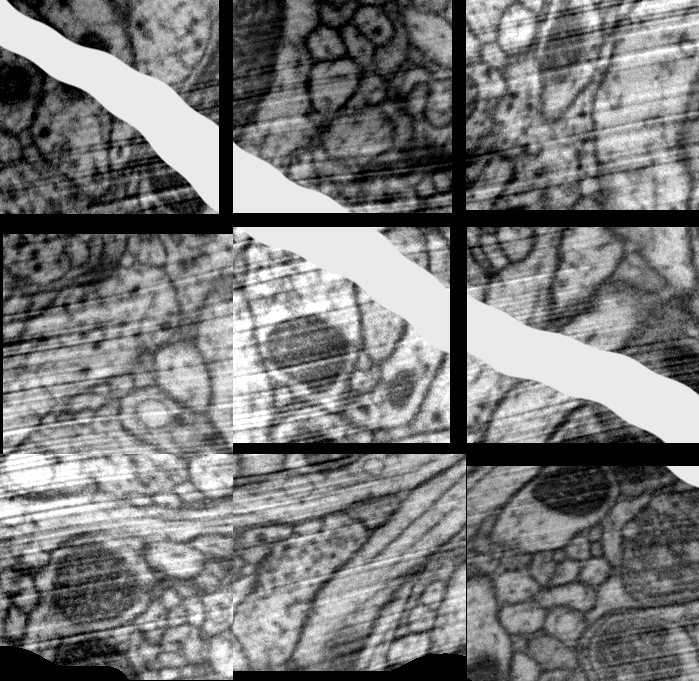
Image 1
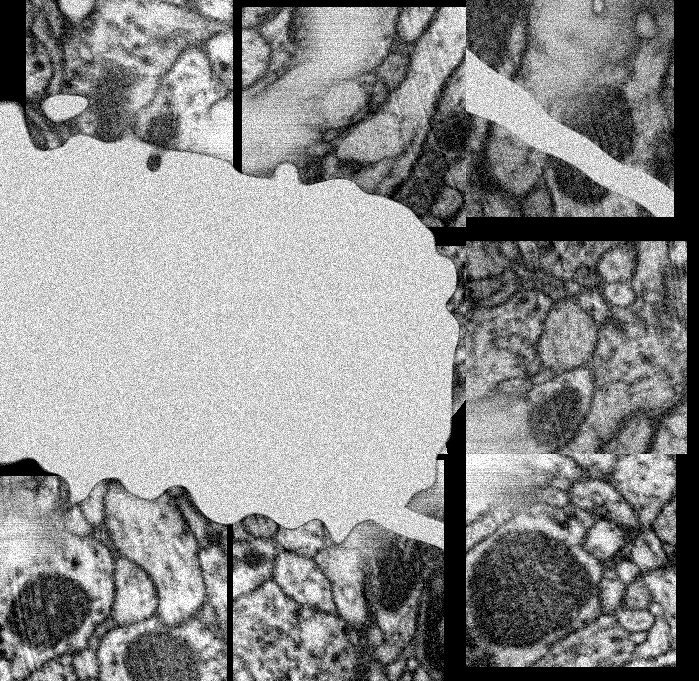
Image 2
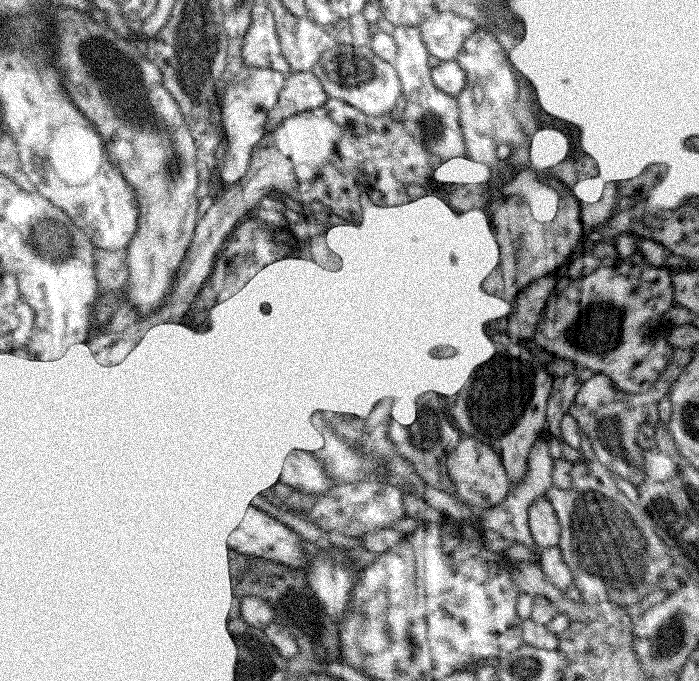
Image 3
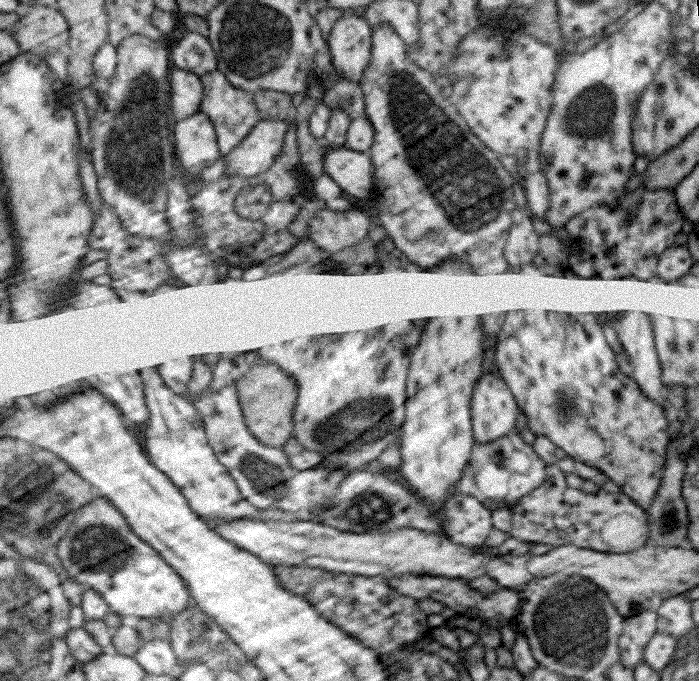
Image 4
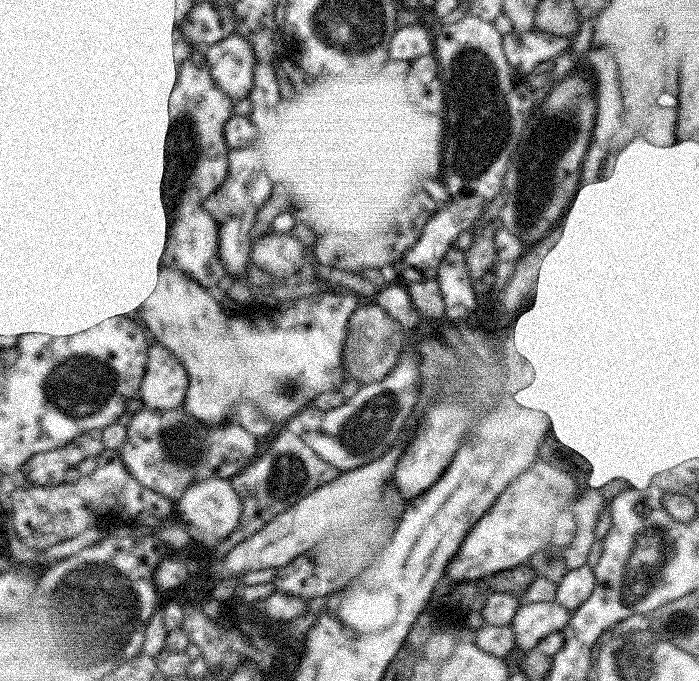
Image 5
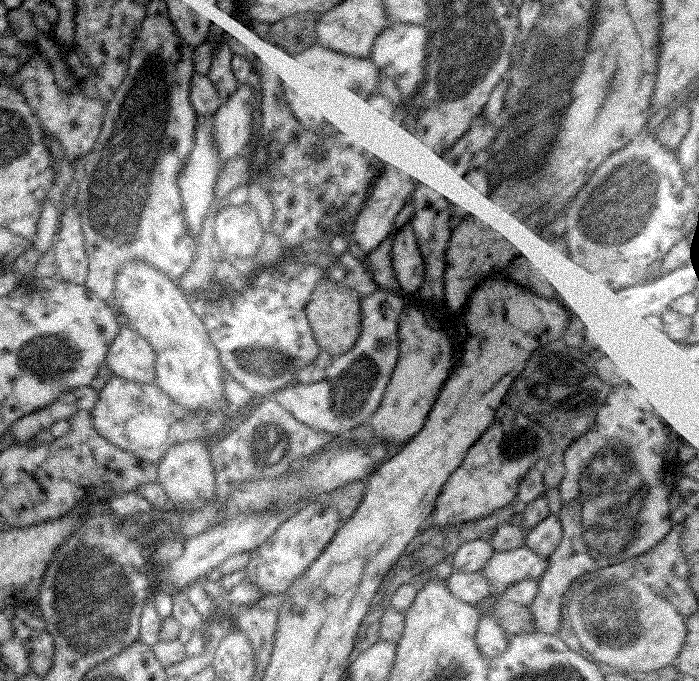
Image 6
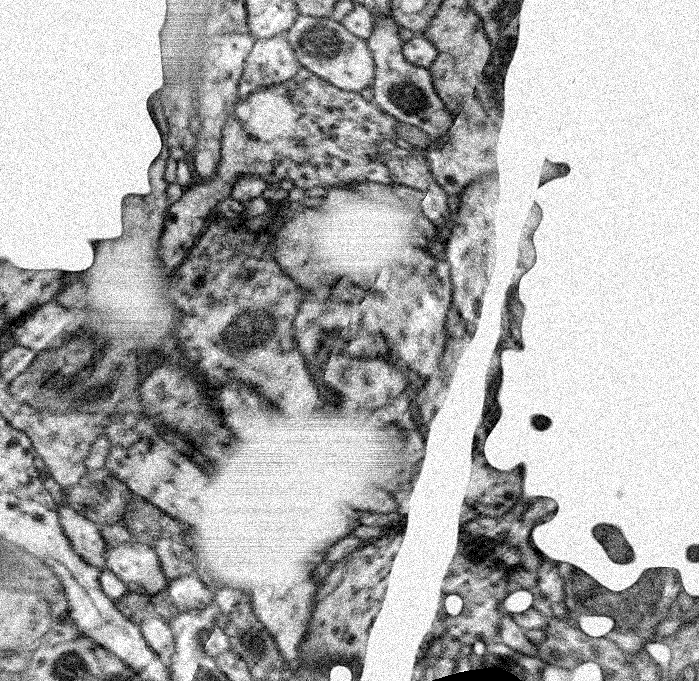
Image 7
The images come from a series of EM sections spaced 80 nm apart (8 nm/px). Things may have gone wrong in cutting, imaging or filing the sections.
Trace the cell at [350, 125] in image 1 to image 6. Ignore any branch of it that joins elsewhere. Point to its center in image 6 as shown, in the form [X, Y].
[241, 232]

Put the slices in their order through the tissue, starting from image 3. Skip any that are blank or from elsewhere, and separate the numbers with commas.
3, 7, 2, 5, 6, 4, 1

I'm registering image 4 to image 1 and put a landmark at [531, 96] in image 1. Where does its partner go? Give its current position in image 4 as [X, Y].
[171, 204]

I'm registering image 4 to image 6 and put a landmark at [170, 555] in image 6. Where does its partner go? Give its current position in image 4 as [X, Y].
[490, 588]

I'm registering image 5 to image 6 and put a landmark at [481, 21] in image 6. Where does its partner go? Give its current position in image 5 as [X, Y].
[489, 110]

